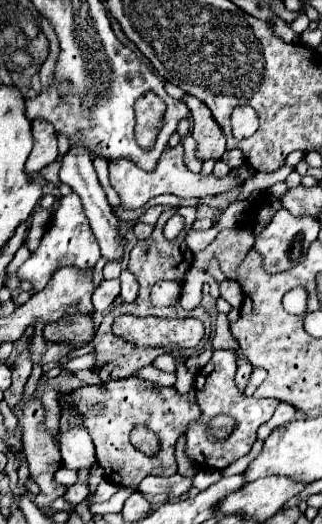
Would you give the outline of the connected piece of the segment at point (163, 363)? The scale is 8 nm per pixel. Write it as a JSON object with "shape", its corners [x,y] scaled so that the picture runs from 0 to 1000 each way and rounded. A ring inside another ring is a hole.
{"shape":[[[494,677],[481,685],[481,700],[494,700],[500,708],[543,708],[550,704],[550,693],[543,693],[543,681],[537,677]]]}

